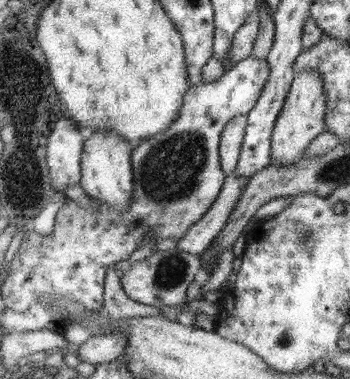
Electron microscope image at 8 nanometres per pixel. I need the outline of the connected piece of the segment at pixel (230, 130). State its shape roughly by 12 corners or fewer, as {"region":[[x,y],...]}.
{"region":[[247,115],[232,116],[221,131],[219,166],[237,168]]}

